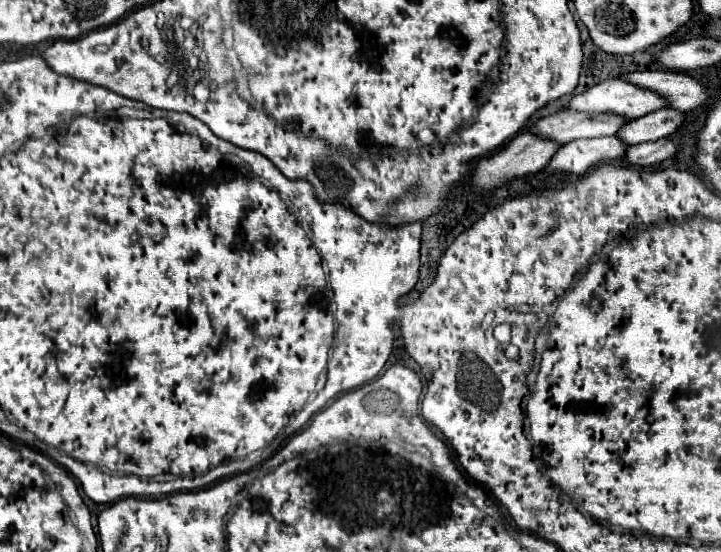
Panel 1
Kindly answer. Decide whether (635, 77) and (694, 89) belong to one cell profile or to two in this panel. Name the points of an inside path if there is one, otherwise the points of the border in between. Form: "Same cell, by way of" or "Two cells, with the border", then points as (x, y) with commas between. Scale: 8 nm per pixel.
Same cell, by way of (682, 85)

